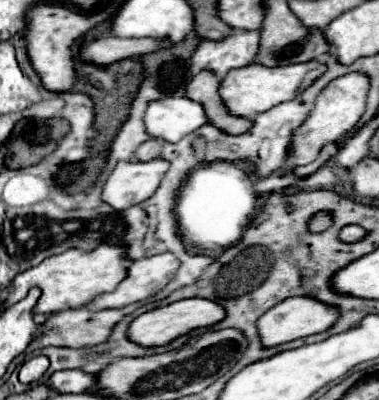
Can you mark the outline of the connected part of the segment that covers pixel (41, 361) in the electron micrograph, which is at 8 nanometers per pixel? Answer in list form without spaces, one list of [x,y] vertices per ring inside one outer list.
[[[34,356],[32,360],[24,362],[24,366],[20,368],[18,378],[20,378],[22,384],[34,384],[44,376],[48,366],[50,366],[50,360],[46,356]]]

